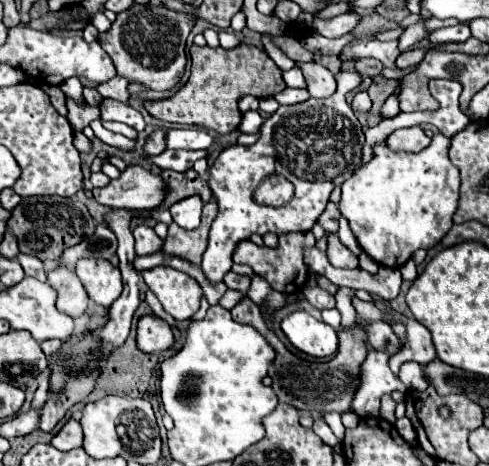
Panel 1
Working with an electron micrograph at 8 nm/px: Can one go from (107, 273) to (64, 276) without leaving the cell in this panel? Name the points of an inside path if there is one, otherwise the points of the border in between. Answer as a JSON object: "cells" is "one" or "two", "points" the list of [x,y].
{"cells":"two","points":[[74,267],[76,275],[78,275],[80,281],[82,281],[84,287],[86,288],[86,293],[88,294],[91,303]]}

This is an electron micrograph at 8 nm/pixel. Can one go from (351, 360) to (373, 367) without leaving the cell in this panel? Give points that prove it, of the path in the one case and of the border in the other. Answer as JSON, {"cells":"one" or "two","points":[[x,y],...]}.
{"cells":"two","points":[[351,408],[354,393],[356,392],[357,386],[359,385],[360,369],[363,365],[364,359],[366,359],[367,357],[369,347]]}

